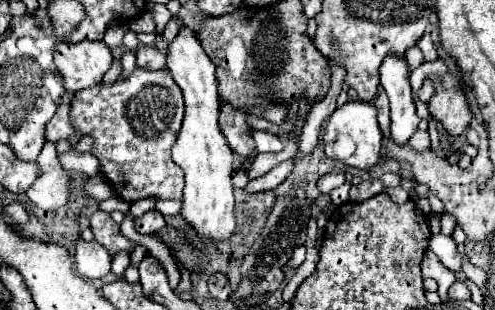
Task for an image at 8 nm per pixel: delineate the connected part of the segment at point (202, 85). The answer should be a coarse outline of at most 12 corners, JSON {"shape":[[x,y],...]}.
{"shape":[[195,30],[169,44],[185,116],[173,160],[181,216],[219,242],[233,234],[233,150],[213,60]]}

